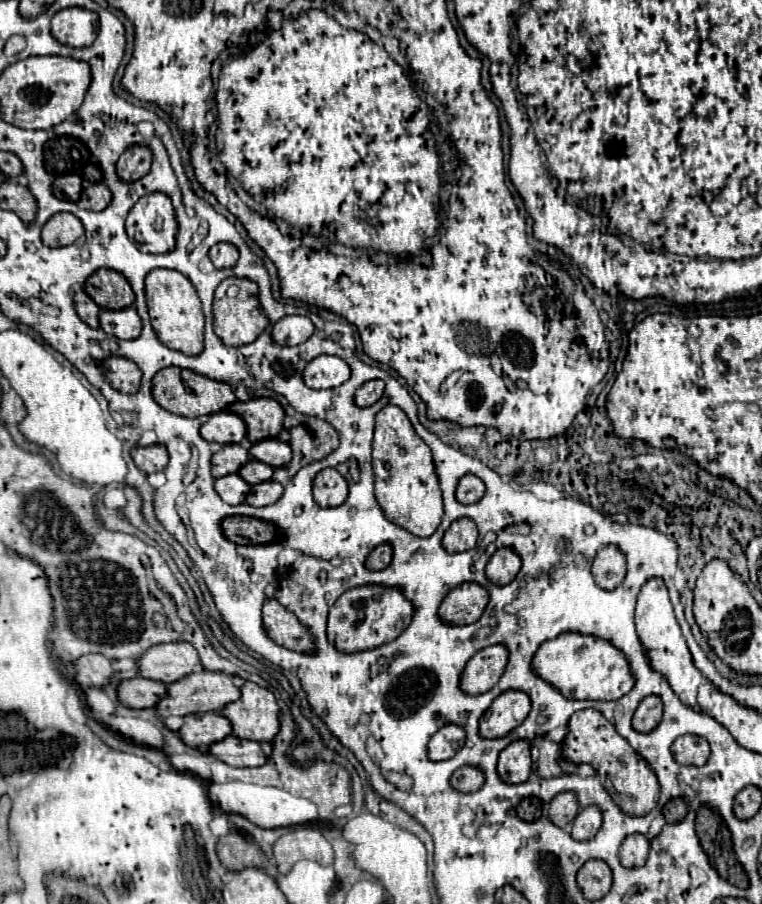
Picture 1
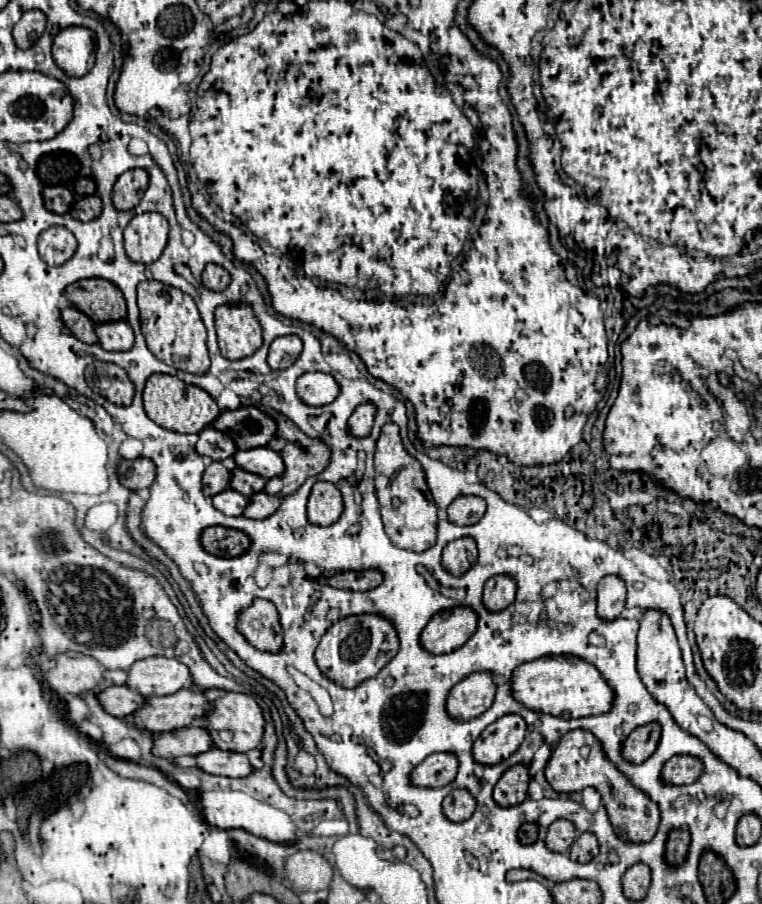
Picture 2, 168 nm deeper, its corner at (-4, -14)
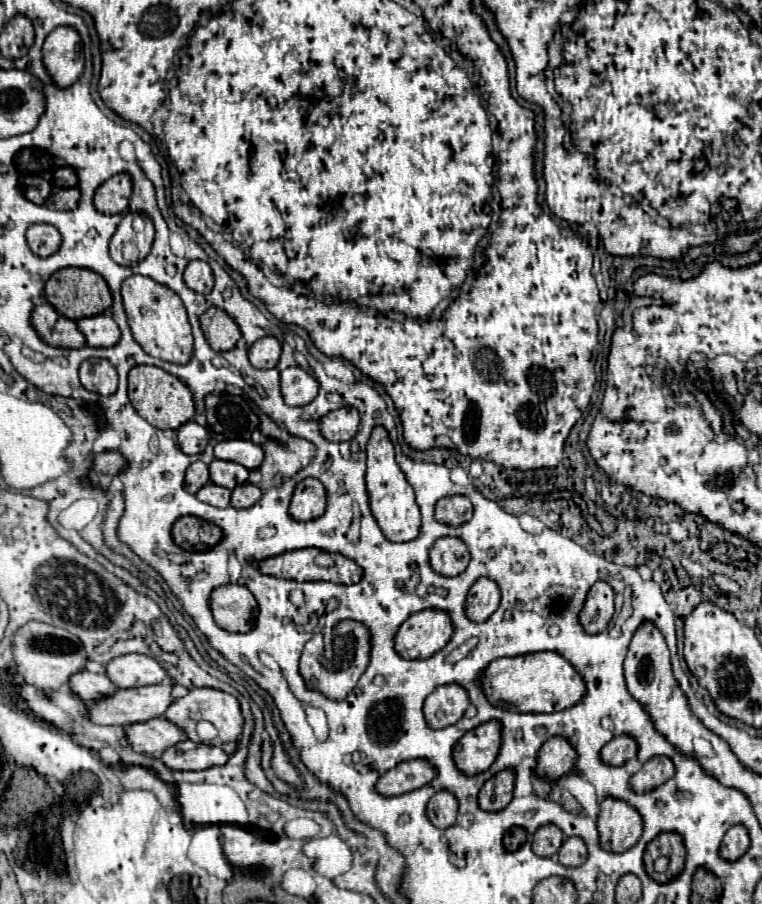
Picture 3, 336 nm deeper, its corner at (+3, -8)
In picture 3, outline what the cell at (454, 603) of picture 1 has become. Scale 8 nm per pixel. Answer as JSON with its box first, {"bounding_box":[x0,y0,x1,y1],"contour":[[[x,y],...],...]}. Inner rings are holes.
{"bounding_box":[394,609,452,659],"contour":[[[438,609],[412,613],[394,635],[394,649],[404,659],[426,659],[440,651],[452,637],[450,617]]]}

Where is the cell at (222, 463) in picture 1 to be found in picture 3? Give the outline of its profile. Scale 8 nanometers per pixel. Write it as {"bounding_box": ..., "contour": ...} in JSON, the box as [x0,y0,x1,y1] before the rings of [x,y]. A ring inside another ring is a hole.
{"bounding_box":[186,461,210,493],"contour":[[[196,461],[186,469],[186,491],[188,493],[200,491],[208,481],[210,481],[210,473],[208,473],[208,465],[206,463]]]}

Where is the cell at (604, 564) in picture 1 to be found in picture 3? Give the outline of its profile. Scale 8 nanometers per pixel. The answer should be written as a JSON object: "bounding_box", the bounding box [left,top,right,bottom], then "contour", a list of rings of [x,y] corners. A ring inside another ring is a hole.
{"bounding_box":[578,581,614,635],"contour":[[[598,581],[590,587],[586,603],[578,615],[582,629],[588,635],[602,633],[614,615],[614,591],[608,583]]]}

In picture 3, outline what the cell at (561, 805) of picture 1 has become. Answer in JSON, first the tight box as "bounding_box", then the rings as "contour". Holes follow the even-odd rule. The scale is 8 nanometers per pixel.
{"bounding_box":[532,825,562,857],"contour":[[[544,825],[534,833],[532,851],[538,857],[552,857],[562,845],[562,831],[556,825]]]}

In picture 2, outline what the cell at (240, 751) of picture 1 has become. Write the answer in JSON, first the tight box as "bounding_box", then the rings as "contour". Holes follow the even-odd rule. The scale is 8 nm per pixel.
{"bounding_box":[197,747,253,777],"contour":[[[213,747],[207,753],[197,755],[197,765],[205,773],[223,775],[223,777],[245,777],[253,773],[253,767],[245,753],[221,751],[217,747]]]}

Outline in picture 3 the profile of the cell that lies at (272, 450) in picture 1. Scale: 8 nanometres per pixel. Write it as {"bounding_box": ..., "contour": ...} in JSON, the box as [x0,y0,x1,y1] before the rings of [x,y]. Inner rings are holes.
{"bounding_box":[214,439,264,469],"contour":[[[231,439],[220,441],[214,447],[214,455],[216,459],[226,459],[226,461],[234,461],[244,465],[246,469],[258,469],[258,465],[264,459],[264,451],[260,445],[252,443],[251,440]]]}

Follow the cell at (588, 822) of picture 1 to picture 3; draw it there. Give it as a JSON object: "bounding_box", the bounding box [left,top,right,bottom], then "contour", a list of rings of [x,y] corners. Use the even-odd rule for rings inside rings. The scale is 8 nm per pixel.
{"bounding_box":[558,837,588,867],"contour":[[[568,837],[558,851],[558,861],[564,867],[580,867],[586,861],[586,857],[588,857],[588,851],[580,837]]]}

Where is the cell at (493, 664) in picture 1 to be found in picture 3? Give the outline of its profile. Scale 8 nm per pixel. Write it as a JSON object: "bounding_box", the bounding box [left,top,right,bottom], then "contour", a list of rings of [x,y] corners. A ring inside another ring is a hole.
{"bounding_box":[424,685,470,729],"contour":[[[442,685],[424,701],[424,719],[430,729],[454,725],[470,705],[468,693],[460,685]]]}

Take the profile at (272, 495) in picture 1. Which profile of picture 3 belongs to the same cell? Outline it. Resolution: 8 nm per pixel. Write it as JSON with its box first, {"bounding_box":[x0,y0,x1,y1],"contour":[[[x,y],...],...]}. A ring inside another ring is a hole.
{"bounding_box":[230,481,262,509],"contour":[[[246,481],[246,483],[242,483],[242,485],[238,485],[238,487],[232,489],[232,501],[230,501],[230,505],[238,507],[238,509],[252,507],[260,497],[262,497],[262,491],[256,485],[252,485],[252,483]]]}

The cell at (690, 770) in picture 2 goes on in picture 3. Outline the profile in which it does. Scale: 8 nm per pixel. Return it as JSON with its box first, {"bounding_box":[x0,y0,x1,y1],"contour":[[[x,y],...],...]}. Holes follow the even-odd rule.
{"bounding_box":[630,757,674,793],"contour":[[[652,757],[642,765],[638,773],[630,777],[630,789],[634,789],[634,793],[646,793],[666,783],[672,775],[674,775],[674,765],[668,757]]]}

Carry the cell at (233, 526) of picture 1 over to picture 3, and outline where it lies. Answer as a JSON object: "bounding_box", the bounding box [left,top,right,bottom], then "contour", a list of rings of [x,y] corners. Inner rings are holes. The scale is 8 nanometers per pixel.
{"bounding_box":[172,515,222,551],"contour":[[[188,515],[172,525],[172,539],[184,551],[208,551],[222,539],[222,531],[200,517]]]}

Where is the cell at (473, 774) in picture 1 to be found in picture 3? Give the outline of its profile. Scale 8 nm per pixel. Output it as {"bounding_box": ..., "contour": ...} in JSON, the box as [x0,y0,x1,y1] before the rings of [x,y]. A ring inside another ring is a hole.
{"bounding_box":[426,791,458,829],"contour":[[[438,791],[434,793],[434,797],[428,801],[426,807],[428,819],[434,827],[438,829],[446,829],[450,825],[454,825],[456,815],[458,815],[458,801],[452,793],[448,791]]]}

